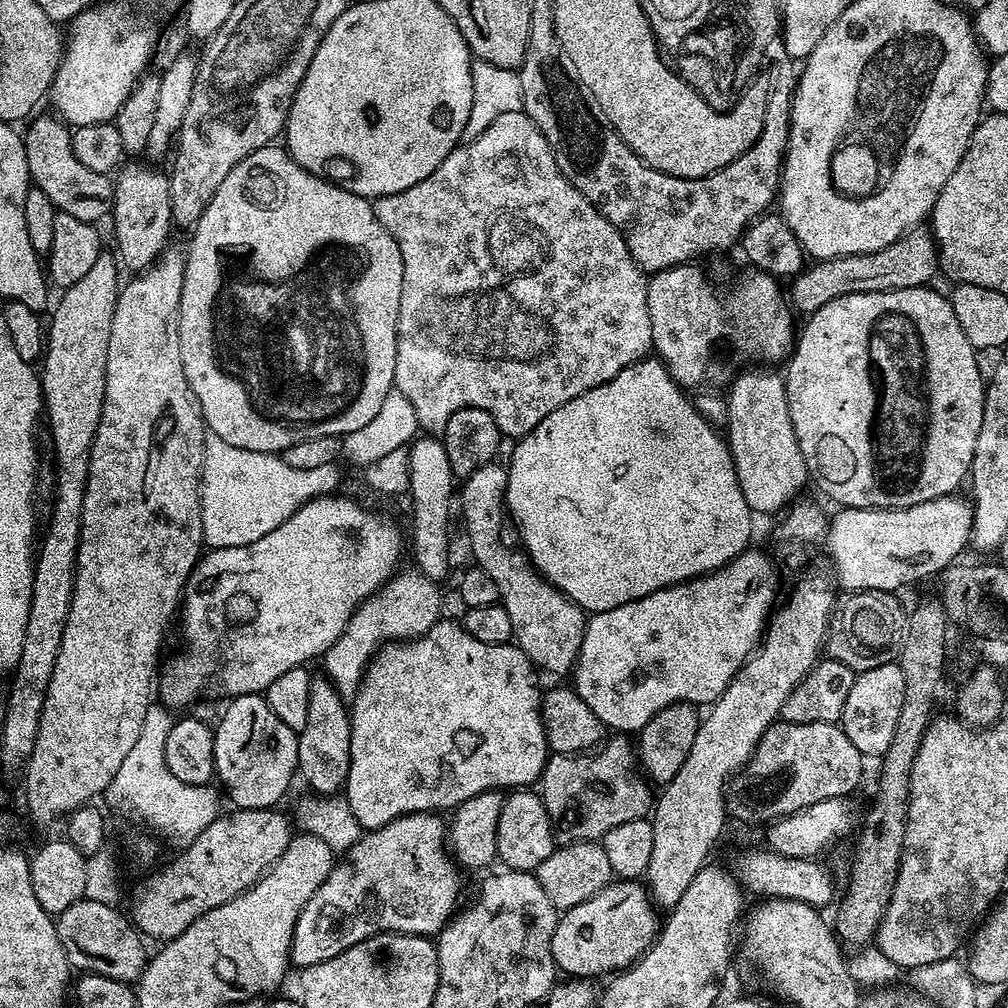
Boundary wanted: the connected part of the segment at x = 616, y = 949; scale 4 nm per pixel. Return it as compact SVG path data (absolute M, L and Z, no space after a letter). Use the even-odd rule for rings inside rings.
M617 879L598 890L598 894L586 898L586 902L578 902L578 906L567 909L557 919L554 938L550 942L557 969L568 978L597 978L596 976L602 975L603 972L612 974L617 970L632 967L657 938L662 924L659 919L656 921L656 915L658 909L652 903L647 887L640 880Z

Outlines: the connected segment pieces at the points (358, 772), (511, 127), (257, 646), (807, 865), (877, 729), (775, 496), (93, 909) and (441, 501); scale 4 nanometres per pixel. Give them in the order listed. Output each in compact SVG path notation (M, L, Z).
M441 618L425 636L417 636L414 640L402 640L384 645L371 660L360 678L360 689L350 700L352 718L352 737L350 738L350 774L346 785L346 799L350 810L354 810L354 818L358 818L361 829L381 828L406 814L415 812L443 813L443 808L454 810L462 802L474 798L483 792L497 790L524 790L535 785L544 773L544 763L548 761L550 749L546 742L544 723L540 721L540 701L542 687L538 677L538 669L527 654L515 643L509 642L498 646L486 646L486 642L478 642L478 638L470 638L463 623L456 624L448 618Z
M524 111L502 114L502 118L494 118L494 122L490 122L490 126L486 126L486 130L482 130L482 134L478 134L478 138L457 146L445 158L442 166L438 166L438 170L434 170L434 174L430 174L430 178L422 178L422 182L414 182L414 186L410 186L410 190L402 190L398 194L390 194L389 196L379 196L374 202L374 207L378 222L382 222L382 226L386 226L390 238L394 238L394 242L398 242L398 250L402 250L402 298L398 304L398 350L394 358L394 388L406 396L407 401L414 408L414 414L417 415L419 427L425 433L443 433L446 422L450 422L450 418L458 410L477 408L478 410L486 410L486 414L490 414L490 418L494 418L494 422L500 427L501 433L505 437L525 436L527 432L534 430L534 426L538 426L538 422L542 422L542 418L546 418L546 414L558 410L558 406L578 398L578 394L586 394L586 390L590 390L594 386L602 386L606 382L610 382L610 378L617 376L621 370L632 364L637 364L653 351L650 310L648 309L649 277L643 268L636 265L636 260L630 254L623 234L581 192L574 190L574 186L564 177L562 170L558 170L558 162L554 158L546 138L541 134L540 127Z
M329 494L318 496L315 500L307 500L305 504L297 510L278 530L270 530L266 538L258 538L258 542L250 542L246 546L230 546L229 548L213 548L205 551L194 570L188 576L184 584L182 593L182 616L184 612L184 652L180 652L168 665L163 665L158 676L158 696L164 707L173 710L184 708L187 704L192 704L195 700L200 700L203 696L226 696L233 698L240 695L262 694L274 682L274 678L279 678L281 674L286 674L286 670L305 667L315 658L323 657L334 642L346 630L356 607L362 602L366 602L380 591L380 587L394 575L401 567L400 555L405 555L406 540L400 537L400 528L388 516L383 516L380 512L371 512L368 508L363 508L356 500L347 500L341 494Z
M761 846L761 848L752 848L737 858L734 875L745 893L765 892L763 895L773 900L806 902L812 908L824 910L831 902L836 888L832 885L831 876L819 864L820 862L819 859L807 856L794 858L786 854L778 854L767 846Z
M899 663L874 666L857 675L854 686L850 686L846 706L842 706L838 723L846 738L854 742L861 756L882 758L886 750L890 750L890 741L894 738L894 726L898 726L898 713L902 710L902 698L906 698L906 682Z
M756 370L741 371L727 389L726 439L736 463L740 489L753 513L779 513L803 493L800 491L804 483L809 483L810 477L804 455L796 441L794 426L790 422L784 376L776 373L776 370L752 371Z
M82 899L55 917L56 929L73 969L81 968L79 971L84 974L93 972L132 984L139 981L150 956L144 953L145 941L136 925L127 915L120 916L118 909L113 905Z
M434 436L417 437L409 445L409 491L412 506L412 540L410 536L410 556L414 558L415 569L441 583L450 570L450 506L456 492L456 477L450 470L443 441Z

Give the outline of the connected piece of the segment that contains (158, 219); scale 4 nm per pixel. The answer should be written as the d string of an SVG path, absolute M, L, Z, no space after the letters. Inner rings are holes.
M125 163L114 176L110 221L112 220L112 232L116 235L115 255L122 261L125 269L129 268L129 273L139 274L151 268L152 263L163 254L165 248L169 247L168 235L174 232L172 203L168 176L165 173L160 173L158 169L151 168L148 164L127 164Z

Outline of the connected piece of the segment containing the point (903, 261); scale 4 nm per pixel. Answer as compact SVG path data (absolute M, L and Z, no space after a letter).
M917 226L902 234L893 244L877 252L861 256L843 256L833 260L821 260L805 267L797 276L791 277L790 304L797 313L811 314L826 302L846 294L863 292L893 292L907 288L922 288L933 283L932 275L938 272L938 249L936 239L927 227Z

